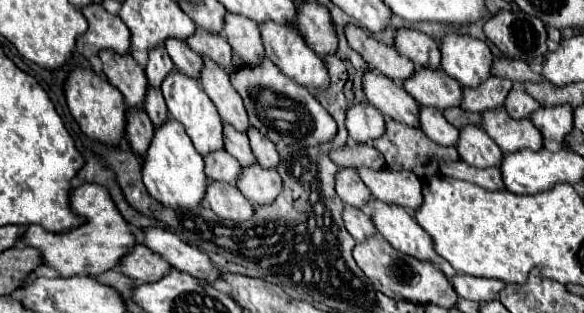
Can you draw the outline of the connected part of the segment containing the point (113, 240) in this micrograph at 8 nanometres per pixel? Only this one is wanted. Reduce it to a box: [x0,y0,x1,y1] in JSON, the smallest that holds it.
[22,183,136,277]

